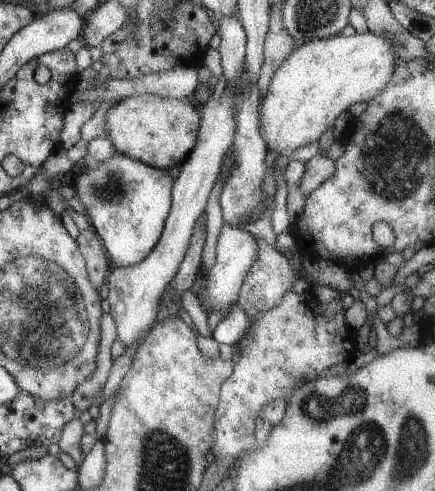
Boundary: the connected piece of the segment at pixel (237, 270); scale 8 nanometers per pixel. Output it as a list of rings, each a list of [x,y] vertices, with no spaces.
[[[223,225],[216,245],[217,263],[208,272],[204,272],[206,280],[204,279],[202,285],[205,286],[205,299],[202,301],[201,306],[206,314],[238,302],[240,286],[243,285],[244,278],[247,277],[250,267],[258,258],[258,247],[257,240],[244,228]]]

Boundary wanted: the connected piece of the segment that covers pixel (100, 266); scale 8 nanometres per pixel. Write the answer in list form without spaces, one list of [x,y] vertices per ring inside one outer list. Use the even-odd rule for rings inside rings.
[[[89,228],[81,230],[76,242],[84,255],[87,271],[92,286],[100,290],[103,283],[106,284],[107,275],[110,272],[110,260],[106,256],[106,250],[98,234]]]

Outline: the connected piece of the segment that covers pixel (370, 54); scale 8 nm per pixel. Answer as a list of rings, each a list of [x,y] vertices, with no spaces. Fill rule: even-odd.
[[[370,30],[351,36],[338,34],[324,39],[312,39],[293,50],[277,66],[259,106],[259,131],[265,140],[267,153],[276,151],[290,154],[296,148],[318,140],[333,126],[334,120],[342,112],[348,111],[349,106],[356,102],[369,101],[385,87],[392,76],[397,58],[397,51],[391,41]]]

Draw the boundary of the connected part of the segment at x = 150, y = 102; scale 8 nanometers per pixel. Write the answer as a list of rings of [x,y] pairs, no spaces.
[[[144,93],[123,97],[106,112],[106,124],[104,137],[110,139],[120,154],[131,159],[149,164],[150,166],[171,170],[173,166],[180,167],[181,162],[195,147],[198,134],[201,112],[196,110],[192,102],[186,97],[171,99],[159,97],[152,93]]]

